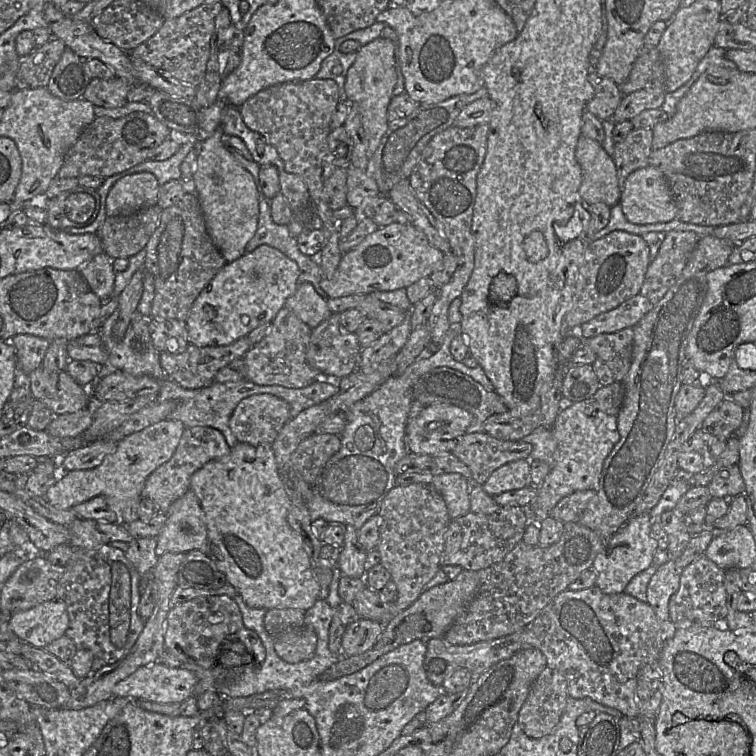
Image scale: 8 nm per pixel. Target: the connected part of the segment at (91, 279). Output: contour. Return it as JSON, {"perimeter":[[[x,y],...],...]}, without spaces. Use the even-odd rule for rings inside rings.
{"perimeter":[[[103,252],[97,254],[79,268],[79,272],[91,290],[102,301],[112,298],[116,273],[113,270],[112,261],[113,259]]]}

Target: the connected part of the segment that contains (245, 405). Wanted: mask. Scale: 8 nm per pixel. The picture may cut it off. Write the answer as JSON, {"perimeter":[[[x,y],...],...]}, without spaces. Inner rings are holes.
{"perimeter":[[[254,394],[233,410],[229,427],[238,442],[258,446],[273,443],[290,420],[289,404],[272,394]]]}

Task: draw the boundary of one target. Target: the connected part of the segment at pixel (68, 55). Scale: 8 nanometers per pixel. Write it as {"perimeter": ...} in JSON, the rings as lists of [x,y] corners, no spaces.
{"perimeter":[[[66,48],[46,87],[54,96],[72,101],[83,97],[90,80],[85,71],[84,59]]]}

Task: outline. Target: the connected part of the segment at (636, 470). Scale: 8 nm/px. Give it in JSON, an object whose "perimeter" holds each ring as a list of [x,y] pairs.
{"perimeter":[[[713,235],[701,237],[676,283],[633,327],[632,362],[623,380],[625,396],[617,415],[620,439],[604,462],[595,497],[576,521],[596,532],[605,543],[632,517],[662,463],[675,432],[675,399],[690,333],[707,296],[707,275],[728,264],[736,245]]]}

